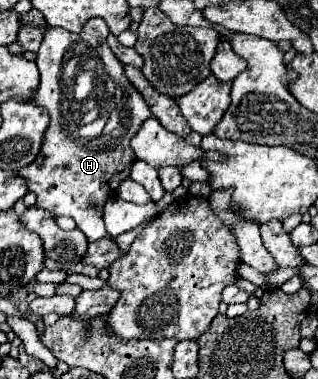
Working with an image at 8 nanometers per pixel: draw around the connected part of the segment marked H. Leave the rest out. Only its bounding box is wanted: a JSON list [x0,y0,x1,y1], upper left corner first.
[18,20,152,242]

